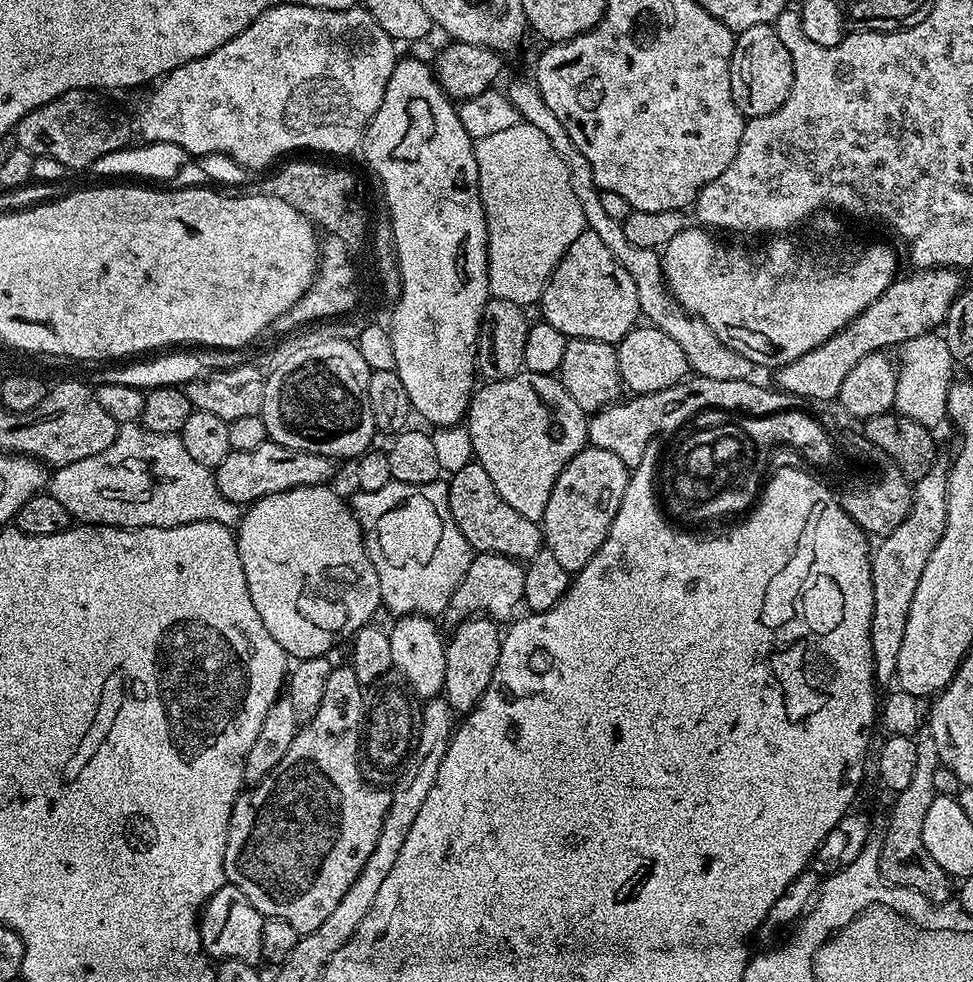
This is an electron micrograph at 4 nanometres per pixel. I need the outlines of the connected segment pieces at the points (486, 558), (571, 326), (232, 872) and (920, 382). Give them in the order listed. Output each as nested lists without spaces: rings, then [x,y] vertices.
[[[477,552],[470,562],[470,570],[466,570],[462,582],[458,582],[458,590],[454,590],[448,609],[442,613],[443,619],[448,619],[449,625],[455,626],[462,620],[486,614],[490,620],[511,622],[521,611],[525,586],[524,564],[521,561],[511,560],[502,554]]]
[[[585,230],[570,242],[570,250],[552,271],[544,293],[540,296],[539,311],[544,311],[543,323],[562,330],[571,339],[590,338],[607,344],[619,344],[641,319],[638,286],[626,274],[626,266],[610,254],[610,246],[598,234]]]
[[[351,666],[333,667],[332,673],[326,679],[326,690],[323,691],[322,702],[319,703],[318,710],[314,711],[309,720],[303,721],[303,724],[297,727],[294,742],[290,742],[290,750],[286,750],[282,762],[278,762],[278,766],[274,766],[274,770],[270,770],[270,774],[266,774],[266,778],[245,787],[241,791],[240,797],[234,802],[230,814],[226,854],[224,855],[225,881],[229,884],[236,884],[238,890],[242,890],[242,894],[246,894],[246,898],[250,898],[250,906],[254,906],[254,910],[261,912],[267,919],[282,918],[282,922],[290,922],[290,926],[294,926],[294,930],[301,934],[318,930],[318,926],[322,926],[322,922],[326,922],[326,917],[338,907],[338,902],[342,902],[342,894],[346,894],[346,890],[350,890],[354,878],[358,878],[362,866],[366,866],[366,858],[370,858],[370,854],[373,853],[374,846],[378,843],[378,834],[382,834],[382,822],[386,818],[386,812],[390,810],[391,791],[387,787],[368,783],[360,773],[365,707],[366,696],[358,682],[358,674],[354,674]]]
[[[940,334],[919,336],[899,345],[899,352],[895,411],[906,418],[914,418],[914,422],[922,426],[939,429],[939,424],[945,423],[948,414],[948,392],[954,383],[954,361],[946,348],[946,342]]]

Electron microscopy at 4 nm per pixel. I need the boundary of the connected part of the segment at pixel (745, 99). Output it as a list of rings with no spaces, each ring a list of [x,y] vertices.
[[[772,24],[750,26],[738,33],[735,42],[730,66],[730,90],[738,110],[745,118],[777,112],[786,102],[792,85],[790,50],[782,46]]]

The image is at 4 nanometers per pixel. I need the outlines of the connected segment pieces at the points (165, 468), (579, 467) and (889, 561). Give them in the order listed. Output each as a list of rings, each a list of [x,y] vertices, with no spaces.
[[[143,424],[119,425],[116,440],[102,454],[90,454],[82,462],[70,462],[56,468],[50,476],[50,494],[66,506],[73,521],[80,524],[115,524],[118,528],[173,528],[190,522],[218,522],[235,529],[242,515],[241,505],[235,504],[218,490],[213,469],[202,466],[182,446],[179,435],[167,436],[146,430]]]
[[[591,446],[574,454],[562,474],[558,474],[558,482],[554,482],[554,490],[550,490],[550,502],[546,502],[542,521],[544,547],[550,550],[550,554],[554,554],[555,560],[570,574],[580,572],[586,562],[594,558],[598,546],[606,542],[606,534],[614,522],[614,514],[618,514],[618,506],[622,506],[622,494],[626,494],[629,475],[629,468],[624,465],[622,458],[618,458],[618,454],[610,454],[610,450]]]
[[[940,462],[915,481],[910,514],[871,553],[874,614],[870,622],[870,650],[874,654],[877,685],[891,685],[896,679],[898,653],[906,634],[906,618],[910,618],[910,602],[914,602],[914,590],[918,590],[918,578],[922,578],[922,570],[926,570],[926,562],[930,562],[930,554],[934,554],[934,546],[938,546],[946,530],[948,481],[948,468]]]

